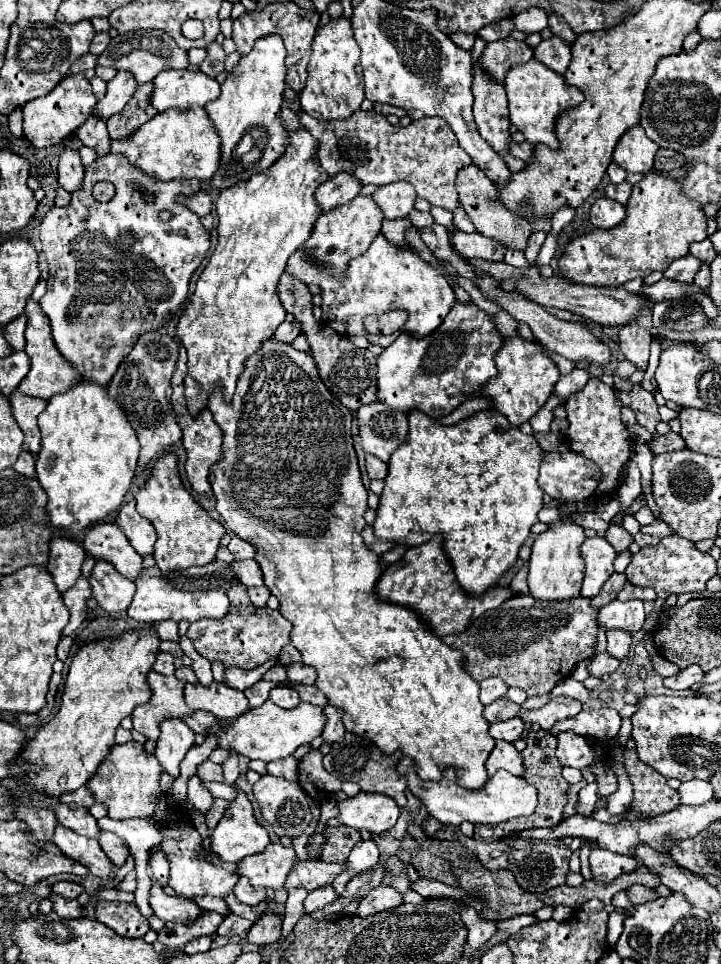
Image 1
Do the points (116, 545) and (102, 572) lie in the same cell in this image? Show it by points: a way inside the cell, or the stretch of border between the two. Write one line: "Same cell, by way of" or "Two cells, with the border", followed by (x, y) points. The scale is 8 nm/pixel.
Two cells, with the border (96, 560), (108, 561), (123, 577), (135, 582)

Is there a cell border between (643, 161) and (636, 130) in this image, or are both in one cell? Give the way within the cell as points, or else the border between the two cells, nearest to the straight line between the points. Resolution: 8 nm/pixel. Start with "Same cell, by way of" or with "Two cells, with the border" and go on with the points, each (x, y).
Same cell, by way of (638, 147)

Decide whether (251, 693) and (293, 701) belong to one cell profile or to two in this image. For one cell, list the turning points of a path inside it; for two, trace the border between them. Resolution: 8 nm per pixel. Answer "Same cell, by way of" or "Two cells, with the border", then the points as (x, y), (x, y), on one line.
Two cells, with the border (269, 699), (269, 693), (271, 692), (271, 689), (275, 689), (275, 687), (280, 686), (287, 686), (290, 683)

